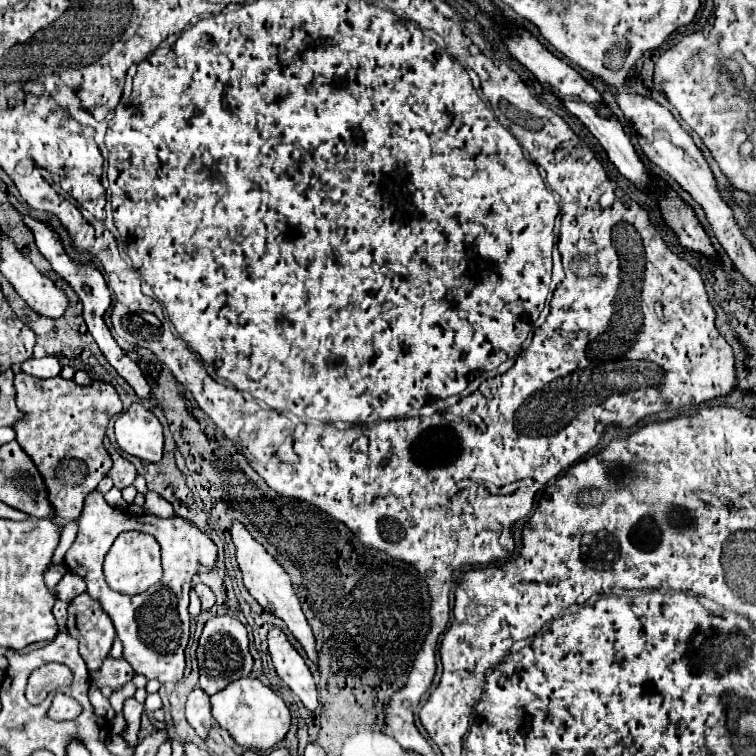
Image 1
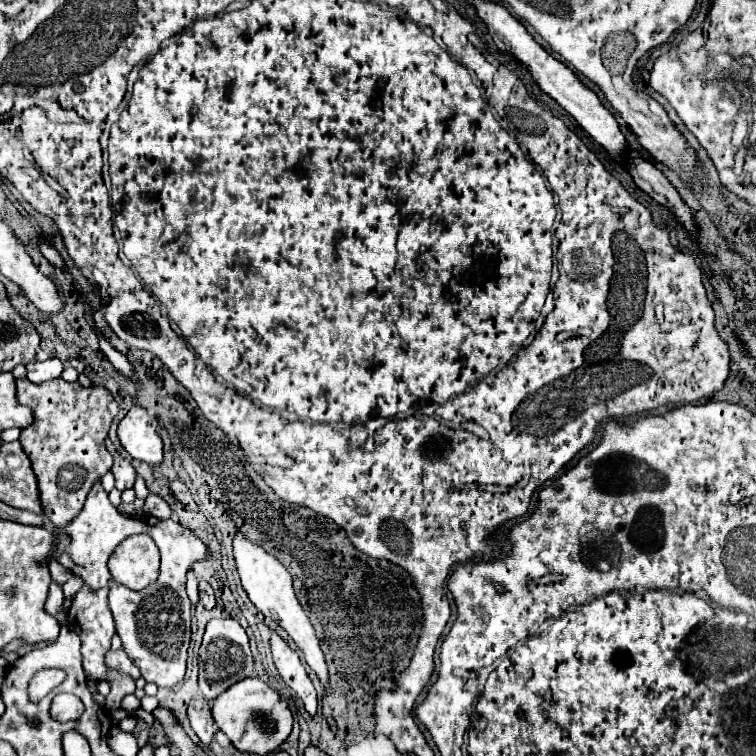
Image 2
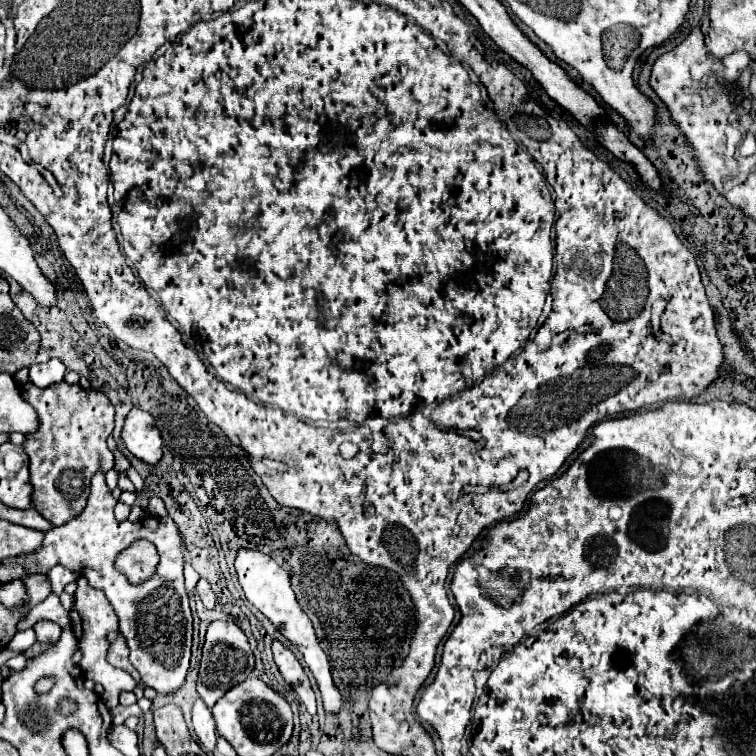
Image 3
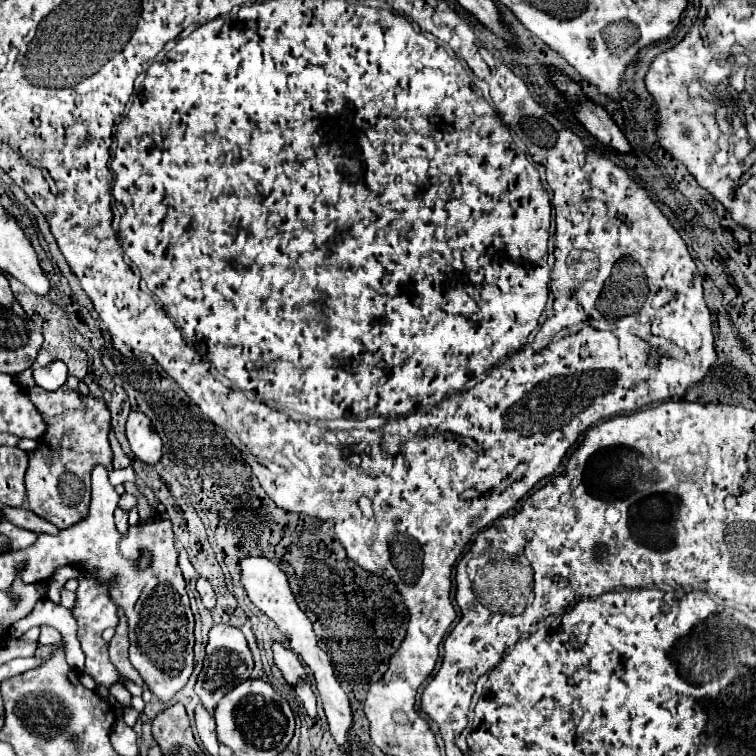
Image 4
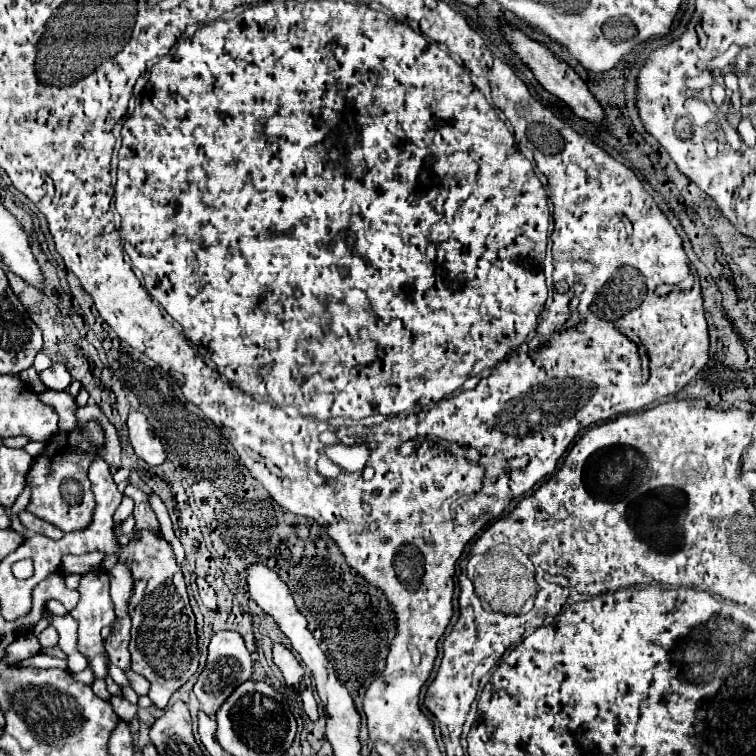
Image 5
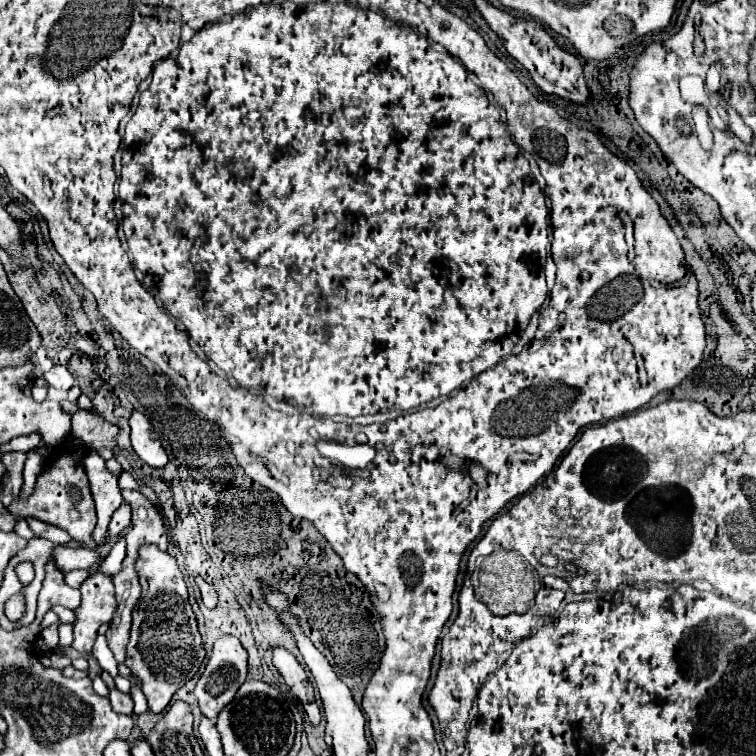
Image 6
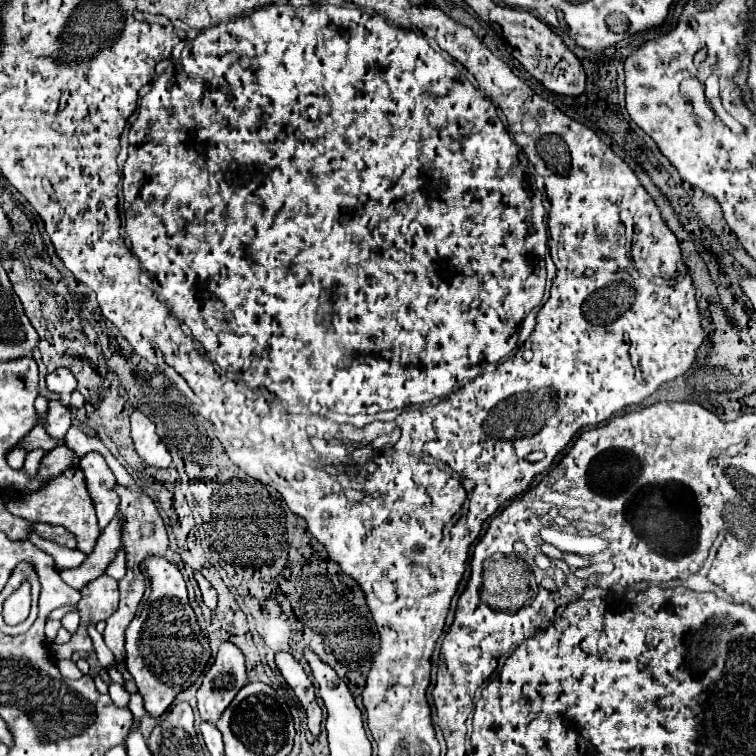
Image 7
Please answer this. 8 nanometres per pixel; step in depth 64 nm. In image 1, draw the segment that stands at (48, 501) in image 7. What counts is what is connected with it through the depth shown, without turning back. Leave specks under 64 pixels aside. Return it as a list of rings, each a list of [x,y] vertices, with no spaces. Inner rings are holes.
[[[20,372],[14,378],[14,388],[16,404],[24,412],[24,418],[14,426],[16,442],[20,442],[44,478],[48,500],[52,500],[54,508],[54,524],[66,526],[80,516],[86,494],[112,468],[112,458],[102,440],[110,418],[122,412],[122,402],[108,382],[78,386],[74,380],[64,380],[62,376],[36,380]]]

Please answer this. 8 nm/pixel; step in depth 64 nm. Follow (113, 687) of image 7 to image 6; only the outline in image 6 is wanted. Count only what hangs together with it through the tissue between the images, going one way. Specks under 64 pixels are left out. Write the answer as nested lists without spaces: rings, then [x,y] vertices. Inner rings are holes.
[[[112,688],[110,690],[110,702],[112,702],[112,708],[116,708],[116,712],[122,712],[122,714],[132,714],[132,698],[124,692],[120,692],[118,688]]]

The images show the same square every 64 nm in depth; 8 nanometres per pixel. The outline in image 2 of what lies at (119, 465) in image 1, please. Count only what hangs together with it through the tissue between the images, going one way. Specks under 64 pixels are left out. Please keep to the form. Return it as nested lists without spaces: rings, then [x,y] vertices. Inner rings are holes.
[[[112,448],[112,456],[114,459],[112,472],[114,472],[115,487],[118,488],[118,490],[132,488],[136,478],[136,470],[132,468],[132,464],[130,464],[126,458],[122,458],[122,456],[116,452],[116,448]]]

